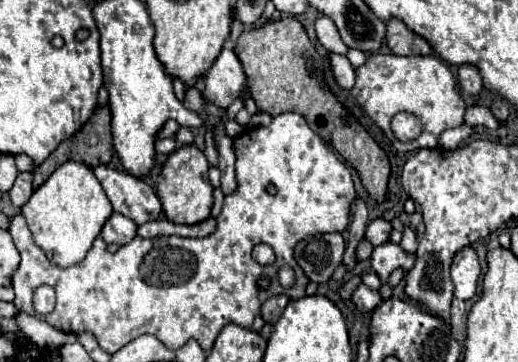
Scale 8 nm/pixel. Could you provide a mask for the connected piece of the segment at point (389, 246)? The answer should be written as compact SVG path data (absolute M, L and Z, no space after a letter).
M383 243L383 245L379 245L379 247L373 249L370 262L373 271L383 281L381 297L387 299L389 297L389 289L387 289L387 277L389 277L389 273L395 271L395 269L403 269L403 271L409 273L413 269L413 265L415 265L415 255L403 251L401 245L397 245L397 243Z

